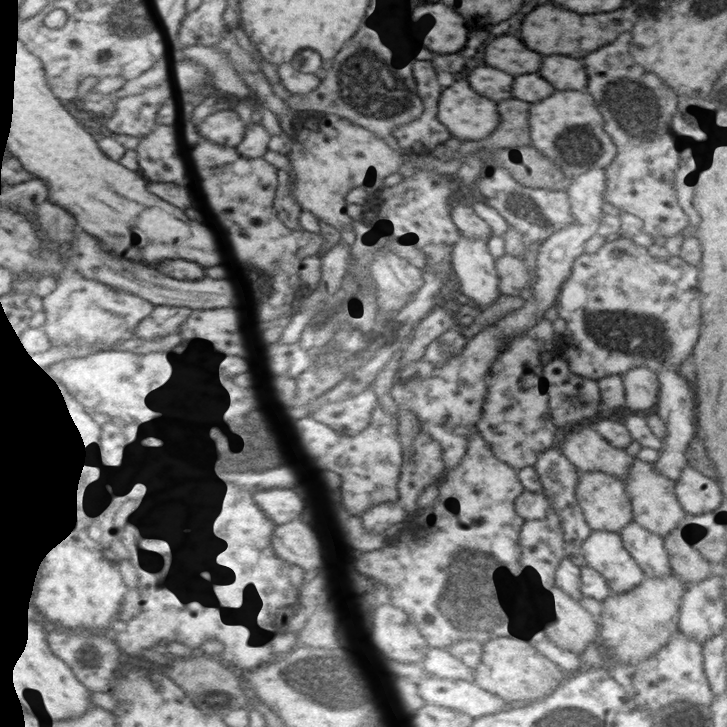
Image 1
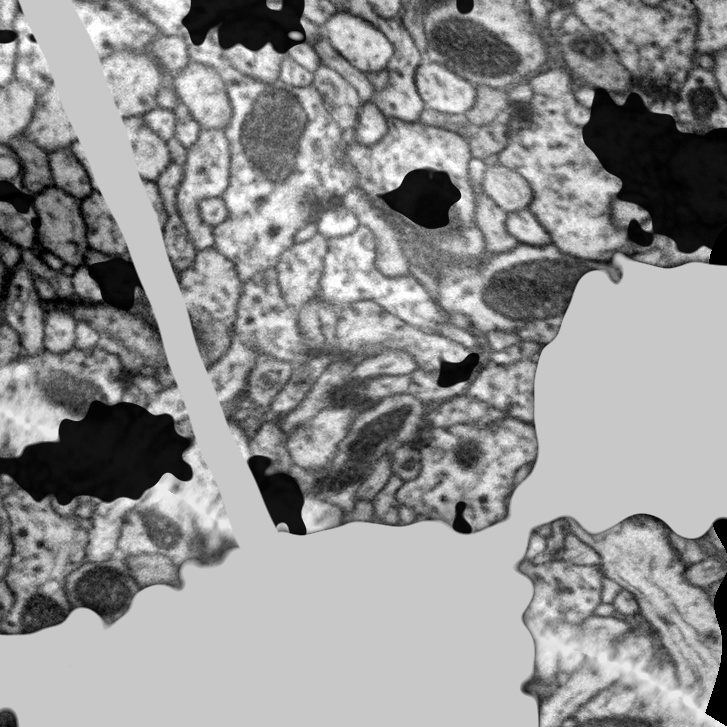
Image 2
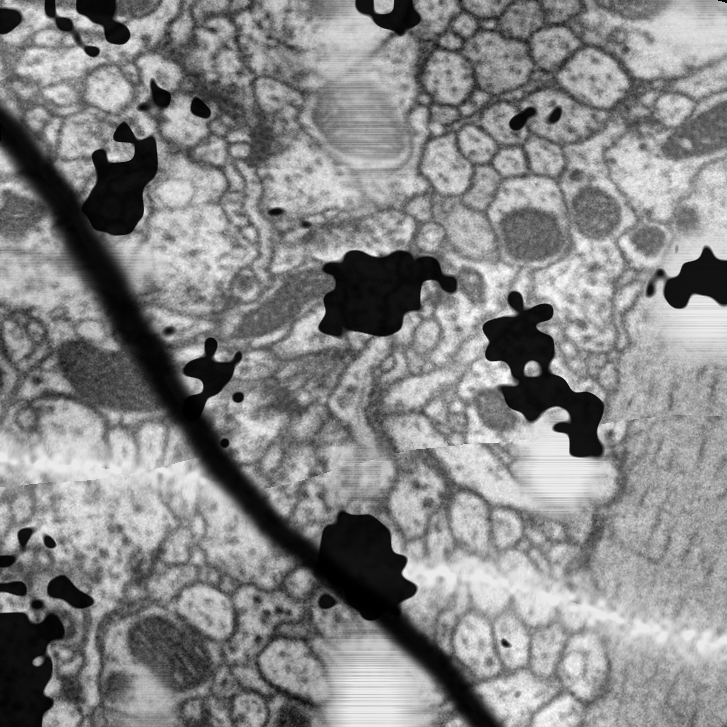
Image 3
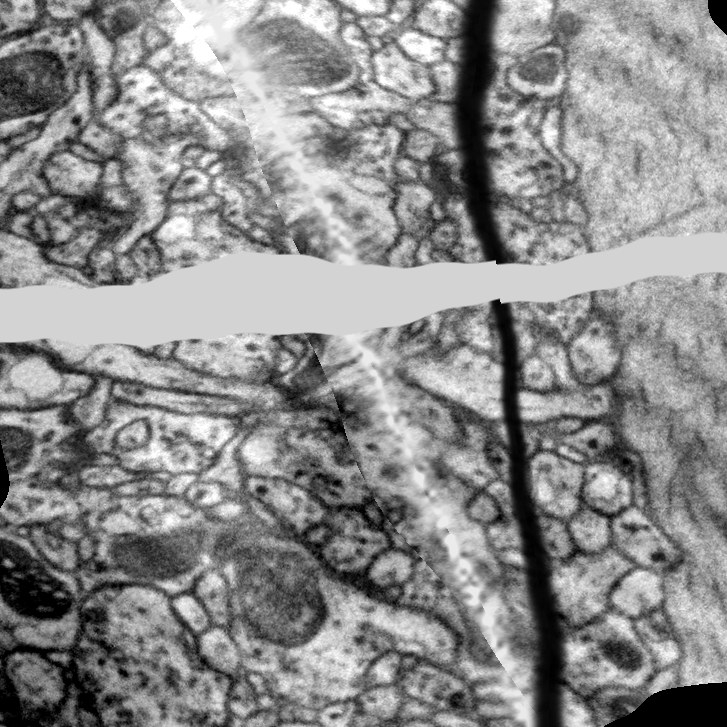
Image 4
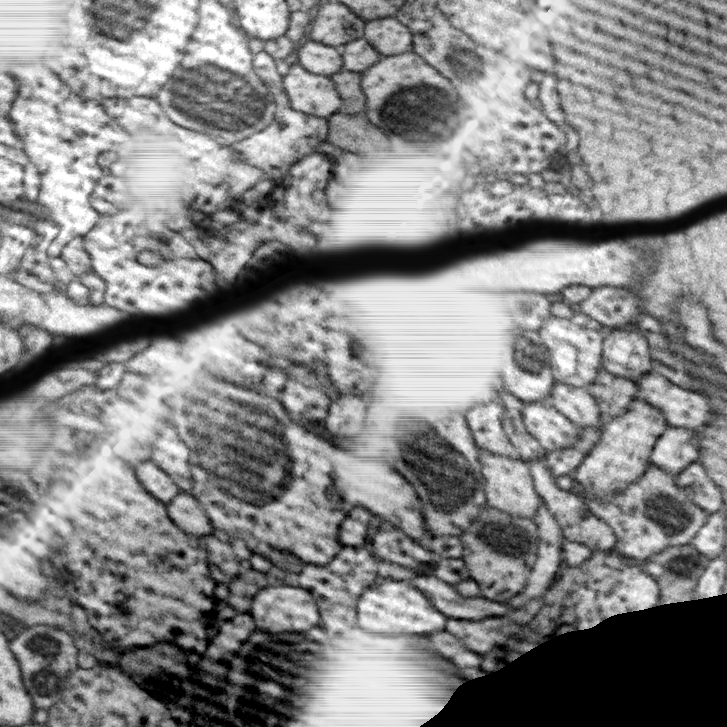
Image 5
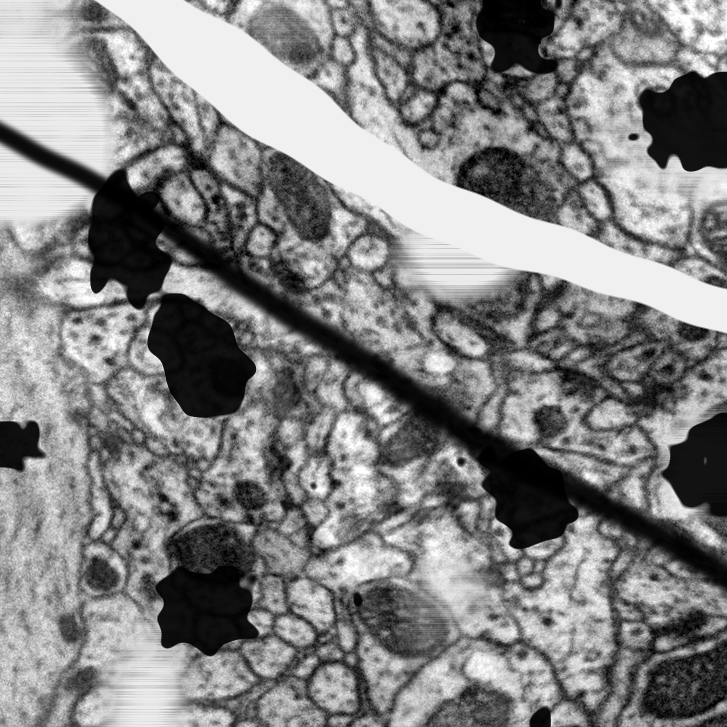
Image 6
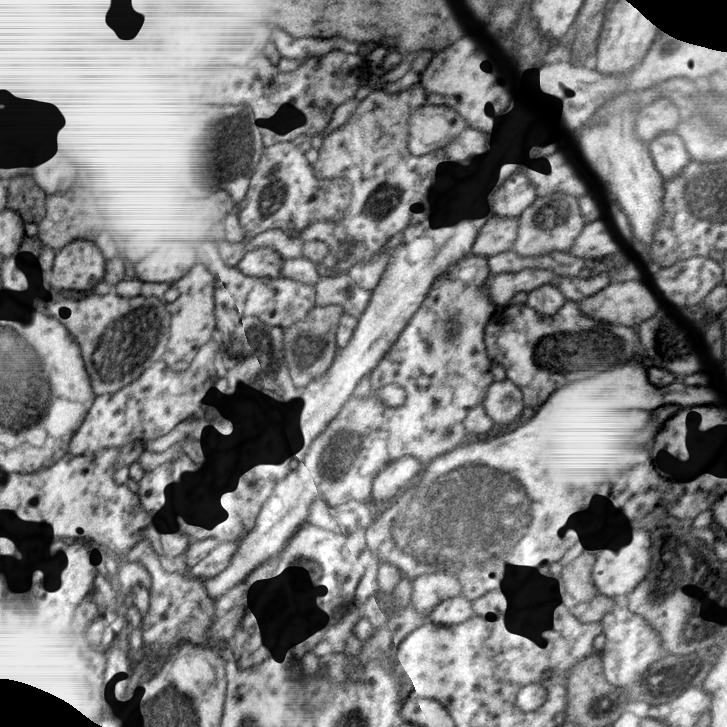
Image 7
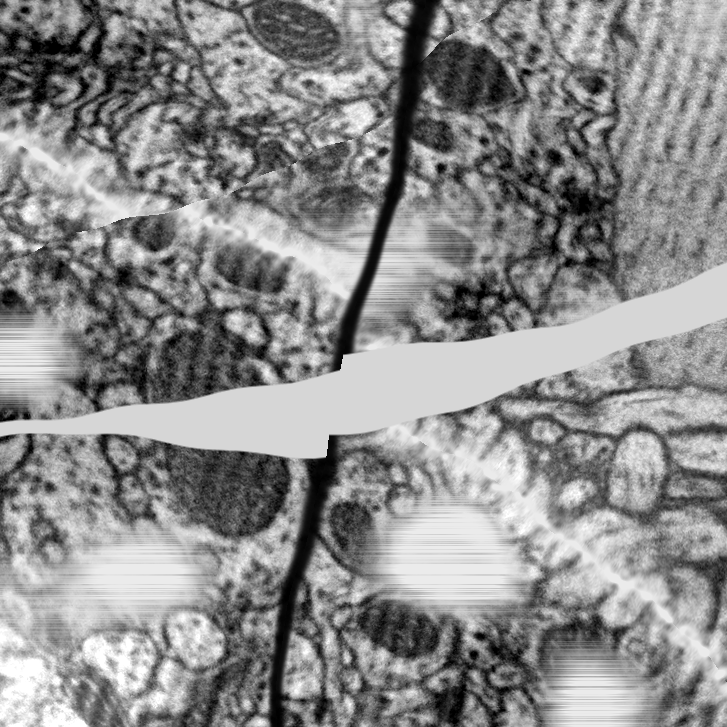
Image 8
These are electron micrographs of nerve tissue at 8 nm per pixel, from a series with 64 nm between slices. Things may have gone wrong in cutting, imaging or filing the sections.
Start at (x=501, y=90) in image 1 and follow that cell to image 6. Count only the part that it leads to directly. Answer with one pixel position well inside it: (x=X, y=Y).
(x=294, y=630)

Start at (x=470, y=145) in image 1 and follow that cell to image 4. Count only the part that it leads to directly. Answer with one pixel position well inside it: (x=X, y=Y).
(x=448, y=75)

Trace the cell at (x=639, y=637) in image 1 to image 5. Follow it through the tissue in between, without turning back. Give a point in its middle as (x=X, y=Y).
(x=616, y=460)

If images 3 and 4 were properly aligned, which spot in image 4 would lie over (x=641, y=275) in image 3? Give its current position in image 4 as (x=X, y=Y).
(x=554, y=100)

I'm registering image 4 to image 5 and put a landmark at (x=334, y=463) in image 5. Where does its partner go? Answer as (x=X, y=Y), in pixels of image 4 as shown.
(x=373, y=606)

